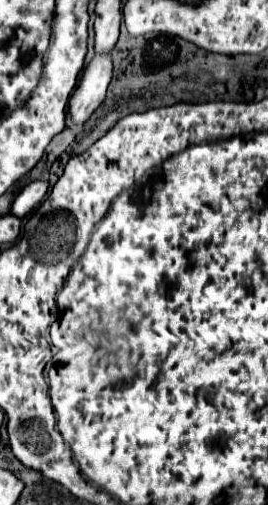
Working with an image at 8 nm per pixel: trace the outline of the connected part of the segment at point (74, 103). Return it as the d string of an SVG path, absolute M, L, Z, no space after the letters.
M95 53L87 69L83 71L81 83L75 89L69 101L69 113L75 123L85 123L89 115L103 103L107 85L111 81L111 55L109 53Z

